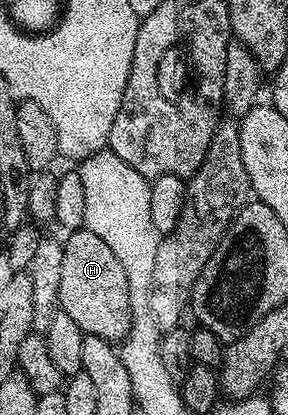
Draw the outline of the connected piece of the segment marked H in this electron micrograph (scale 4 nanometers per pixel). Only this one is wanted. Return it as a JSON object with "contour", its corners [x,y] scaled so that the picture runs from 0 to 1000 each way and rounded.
{"contour":[[[302,554],[236,559],[233,573],[219,586],[219,660],[205,675],[205,740],[208,747],[233,754],[233,764],[247,764],[247,773],[260,773],[260,783],[274,783],[274,793],[302,807],[330,812],[358,812],[358,822],[406,831],[431,817],[455,788],[455,716],[441,706],[441,658],[427,658],[427,639],[413,639],[413,627],[399,619],[399,610],[385,610],[385,598],[358,583],[358,571],[330,571],[330,561]]]}

